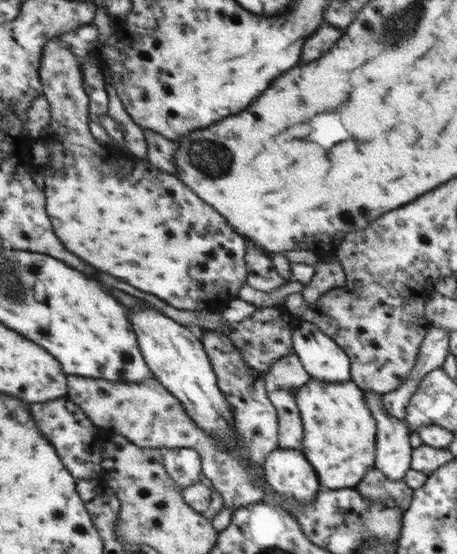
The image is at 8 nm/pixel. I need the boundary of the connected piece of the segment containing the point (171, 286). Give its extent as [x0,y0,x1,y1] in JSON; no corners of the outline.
[40,39,249,312]

